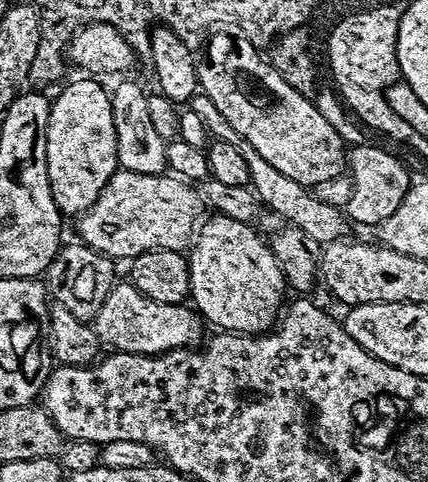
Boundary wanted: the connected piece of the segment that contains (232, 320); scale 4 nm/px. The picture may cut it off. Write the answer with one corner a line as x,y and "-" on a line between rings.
219,215
210,217
212,218
208,222
205,220
199,226
198,236
187,254
191,304
205,322
212,324
213,321
214,324
220,325
216,327
224,331
241,335
259,335
271,330
285,304
286,282
269,242
267,240
259,241
256,238
255,228
251,224

